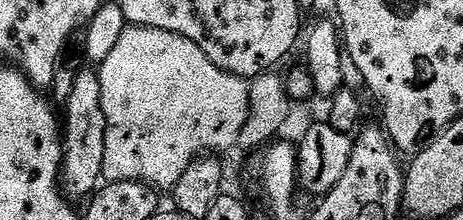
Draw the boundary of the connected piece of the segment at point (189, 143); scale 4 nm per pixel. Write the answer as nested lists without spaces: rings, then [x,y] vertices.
[[[127,26],[124,33],[120,33],[120,41],[116,41],[112,53],[97,68],[98,80],[100,81],[100,101],[104,105],[104,117],[106,118],[106,136],[104,137],[104,169],[102,178],[106,183],[119,183],[120,181],[136,181],[146,183],[155,189],[172,189],[184,177],[184,171],[188,169],[197,159],[203,158],[207,153],[222,153],[237,148],[240,141],[240,131],[245,127],[249,115],[250,84],[247,80],[236,77],[216,65],[188,37],[180,37],[176,33],[168,33],[164,29],[152,29],[151,27]]]

